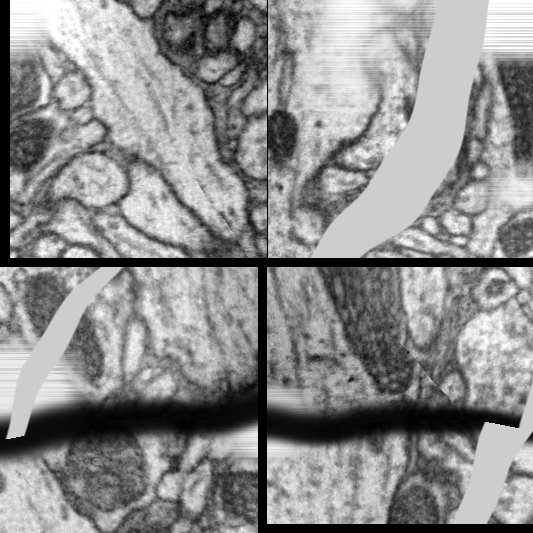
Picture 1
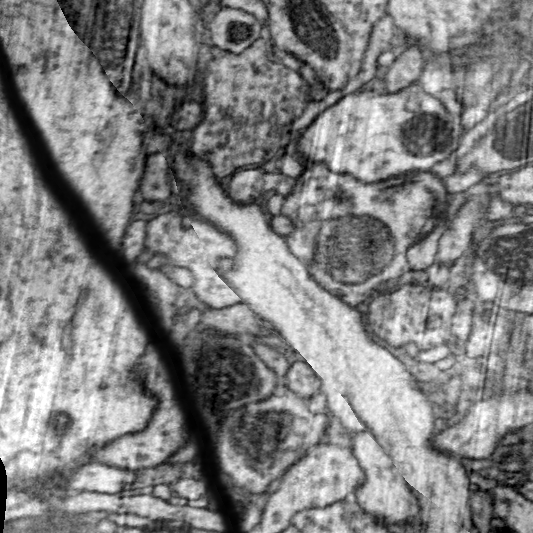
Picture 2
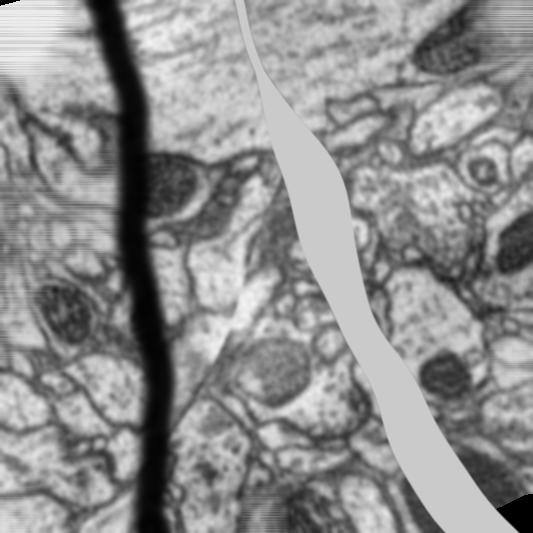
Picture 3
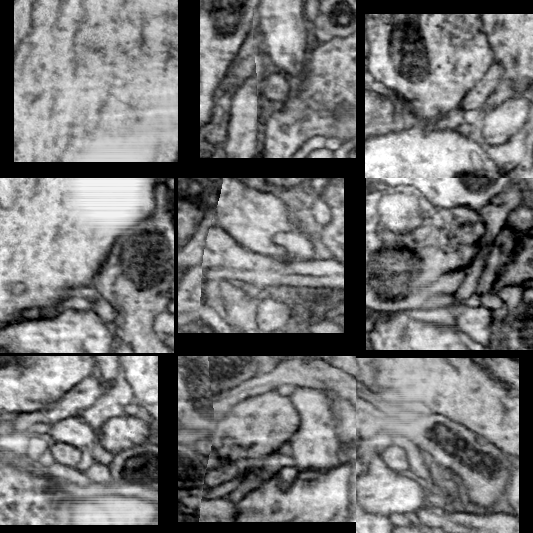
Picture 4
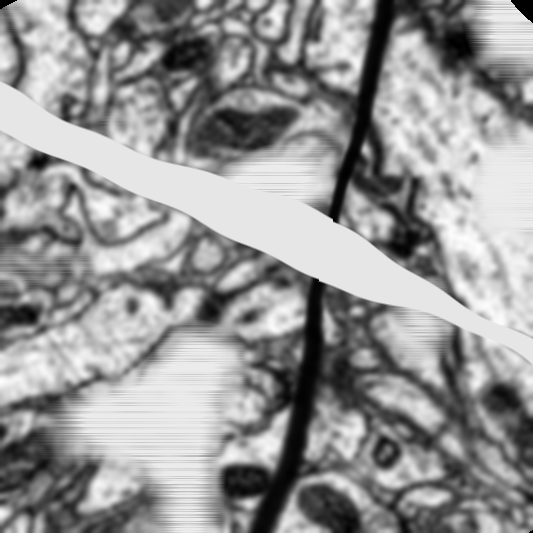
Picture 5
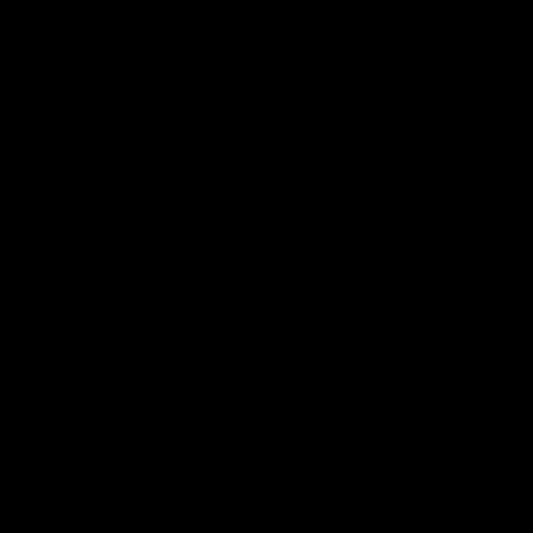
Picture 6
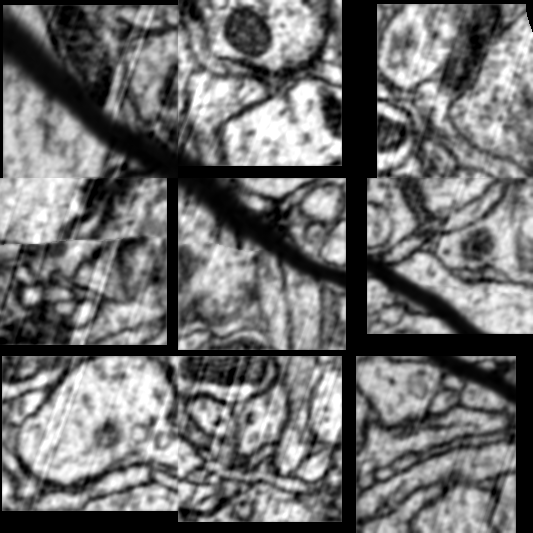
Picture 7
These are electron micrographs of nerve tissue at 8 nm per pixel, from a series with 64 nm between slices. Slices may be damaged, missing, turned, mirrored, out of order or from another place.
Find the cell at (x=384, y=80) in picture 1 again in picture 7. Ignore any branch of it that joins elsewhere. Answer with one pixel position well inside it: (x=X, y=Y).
(x=110, y=408)

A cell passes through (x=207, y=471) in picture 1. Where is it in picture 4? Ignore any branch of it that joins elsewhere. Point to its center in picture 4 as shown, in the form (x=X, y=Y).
(x=505, y=242)

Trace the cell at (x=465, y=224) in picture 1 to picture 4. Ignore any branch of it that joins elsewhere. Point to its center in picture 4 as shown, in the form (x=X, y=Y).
(x=63, y=454)

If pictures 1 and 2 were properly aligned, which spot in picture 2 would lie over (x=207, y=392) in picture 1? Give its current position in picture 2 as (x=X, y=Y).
(x=451, y=75)

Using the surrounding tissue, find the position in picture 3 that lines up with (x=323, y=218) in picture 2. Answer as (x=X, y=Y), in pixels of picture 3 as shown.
(x=305, y=335)

